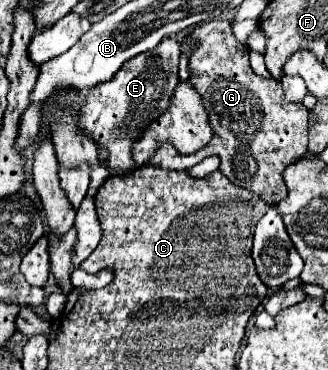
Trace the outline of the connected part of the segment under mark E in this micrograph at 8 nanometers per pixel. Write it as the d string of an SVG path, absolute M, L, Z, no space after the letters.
M164 38L152 52L144 52L132 60L126 60L112 80L102 82L90 90L86 104L80 110L80 128L88 130L96 144L108 146L108 168L112 168L114 174L124 174L136 166L130 156L132 140L136 140L136 136L140 136L140 132L156 116L160 116L164 108L168 108L172 90L176 90L176 84L180 82L178 56L180 44L174 38Z

